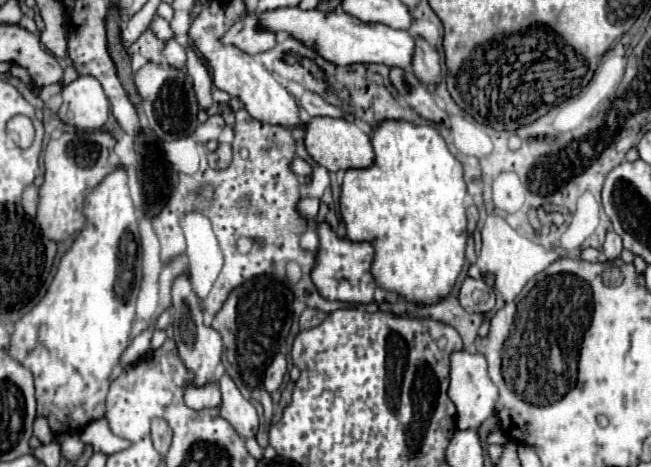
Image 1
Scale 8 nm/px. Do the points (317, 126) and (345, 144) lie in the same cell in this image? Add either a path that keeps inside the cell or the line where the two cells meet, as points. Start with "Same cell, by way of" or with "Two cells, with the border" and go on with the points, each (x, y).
Same cell, by way of (337, 129)

